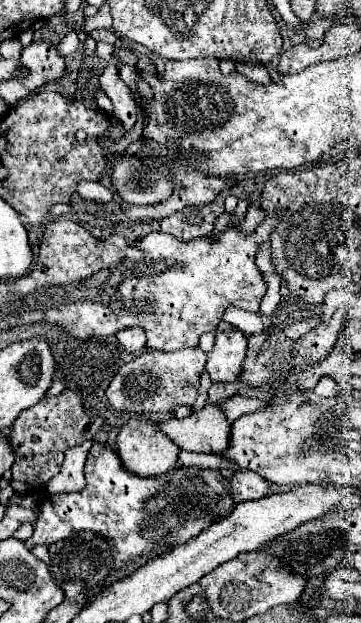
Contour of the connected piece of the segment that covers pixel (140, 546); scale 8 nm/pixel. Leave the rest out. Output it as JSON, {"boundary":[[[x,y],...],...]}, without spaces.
{"boundary":[[[93,442],[91,446],[85,462],[85,480],[87,484],[81,492],[49,494],[41,502],[39,518],[33,524],[35,532],[25,544],[31,548],[35,544],[53,544],[91,530],[111,542],[113,572],[119,574],[119,578],[123,578],[121,574],[129,564],[151,556],[155,558],[181,542],[189,542],[189,538],[207,530],[235,506],[231,480],[221,472],[181,466],[161,476],[143,478],[131,474],[121,464],[117,452],[101,442]]]}

